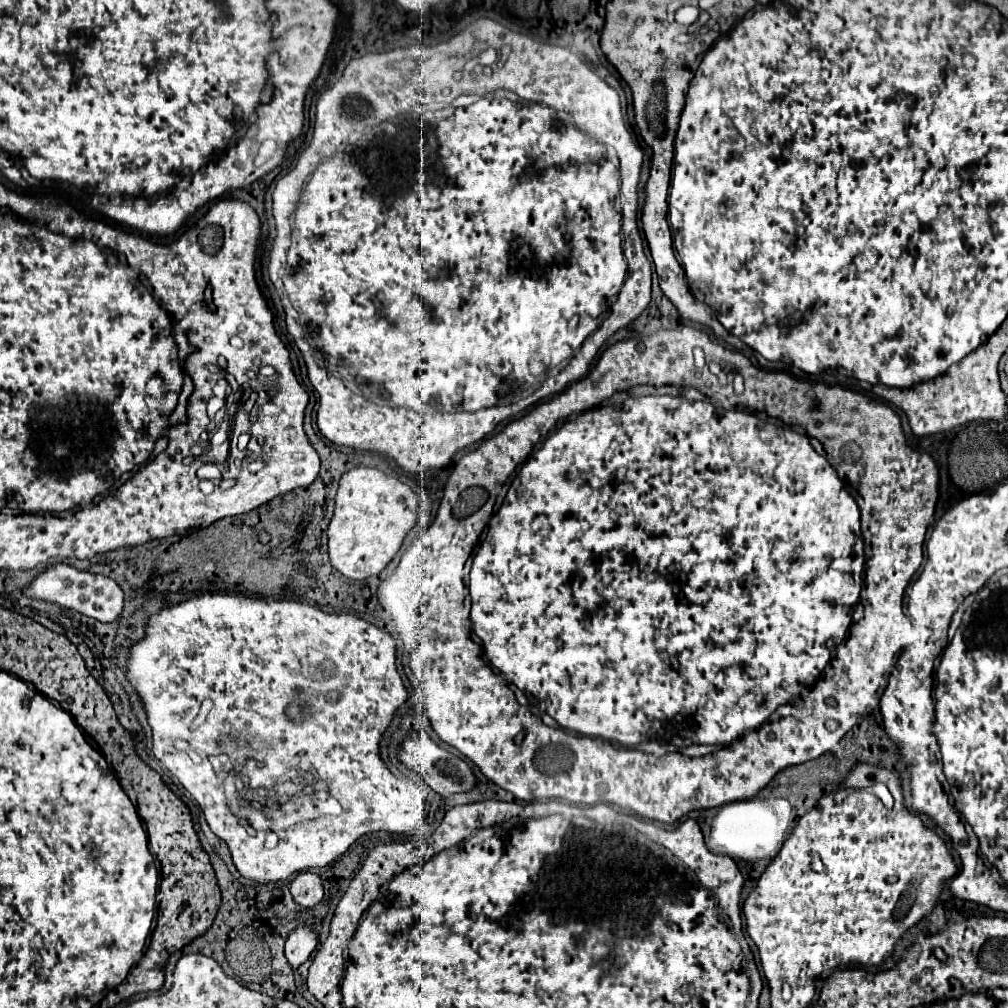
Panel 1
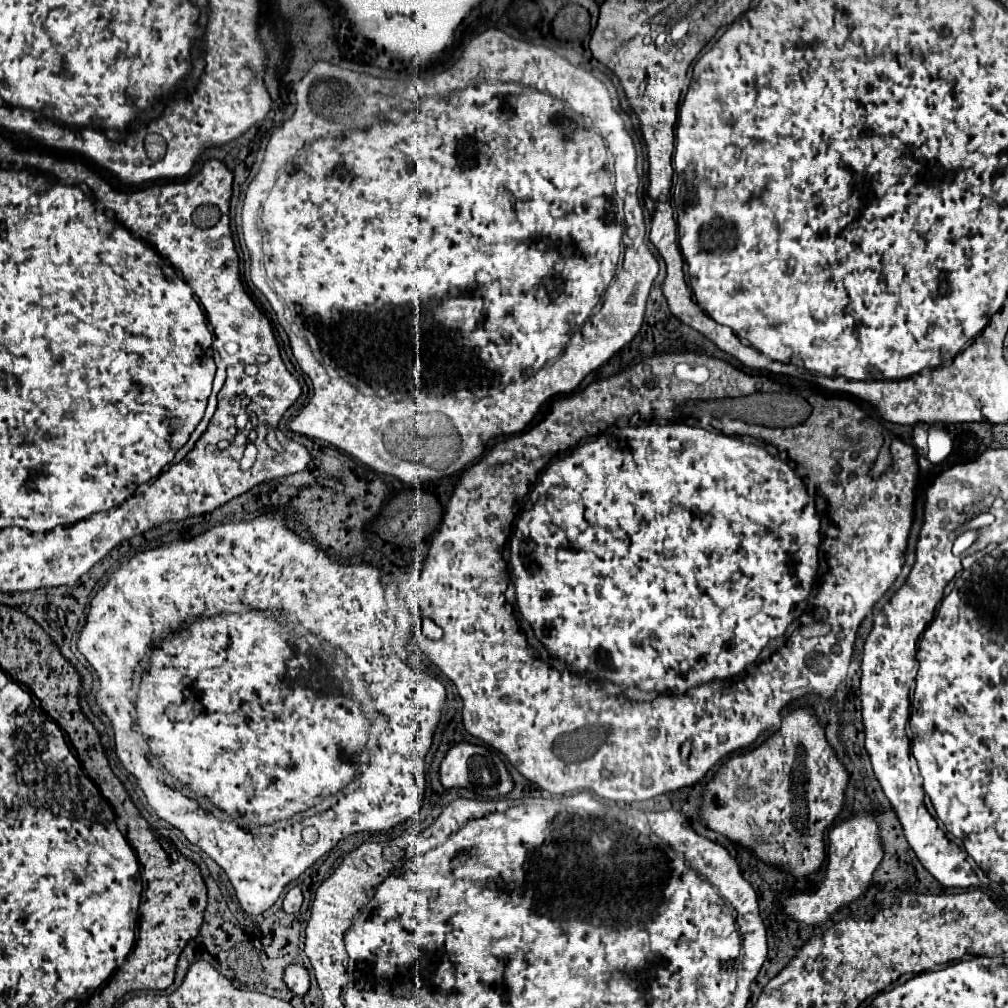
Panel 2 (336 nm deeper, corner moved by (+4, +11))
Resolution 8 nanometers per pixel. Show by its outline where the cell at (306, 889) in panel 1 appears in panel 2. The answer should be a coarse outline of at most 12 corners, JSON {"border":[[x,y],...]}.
{"border":[[295,886],[283,900],[287,914],[299,912],[303,904],[301,888]]}

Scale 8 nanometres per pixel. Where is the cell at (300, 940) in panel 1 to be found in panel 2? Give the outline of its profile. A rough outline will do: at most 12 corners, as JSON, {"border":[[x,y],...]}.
{"border":[[305,966],[287,968],[287,988],[301,998],[309,992]]}

